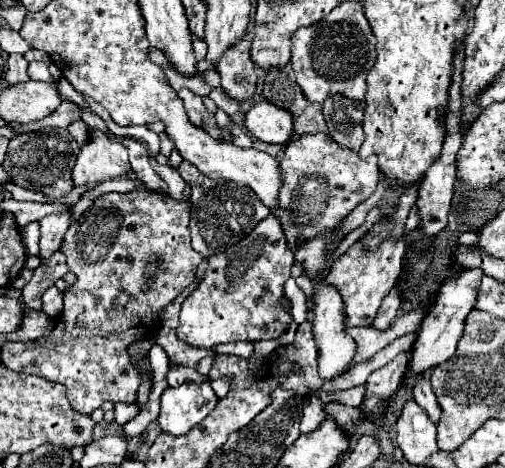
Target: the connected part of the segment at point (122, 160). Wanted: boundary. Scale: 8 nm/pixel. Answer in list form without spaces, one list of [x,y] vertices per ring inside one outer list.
[[[91,131],[89,143],[81,147],[77,155],[77,163],[73,167],[73,183],[75,185],[89,185],[91,189],[103,183],[105,179],[127,179],[131,171],[127,149],[111,141],[101,131]]]

